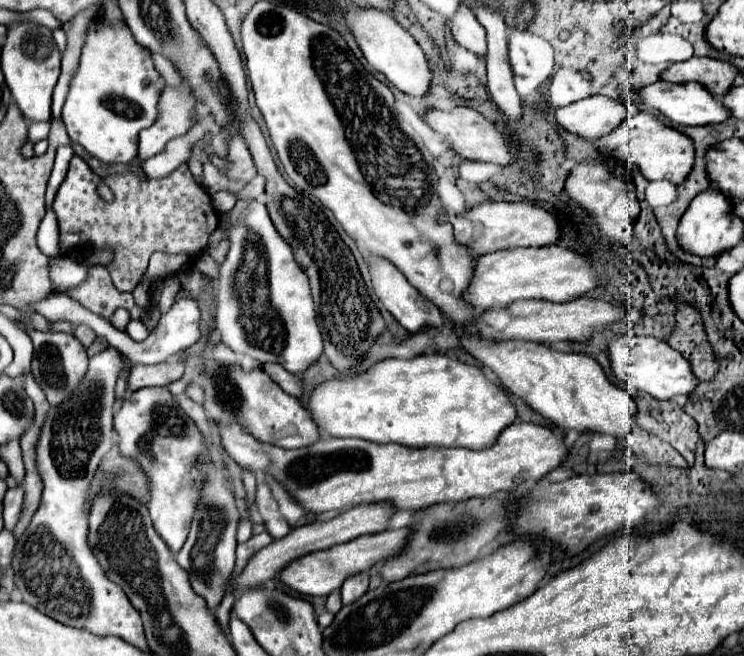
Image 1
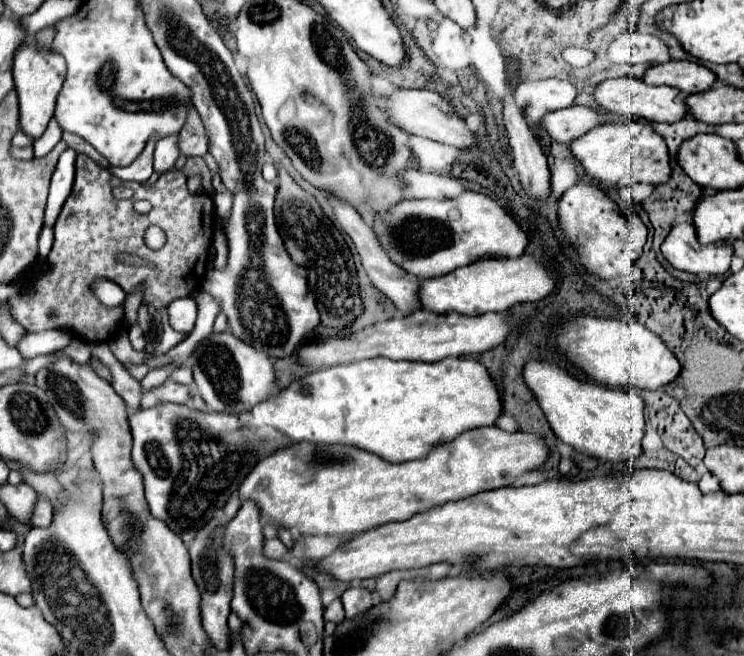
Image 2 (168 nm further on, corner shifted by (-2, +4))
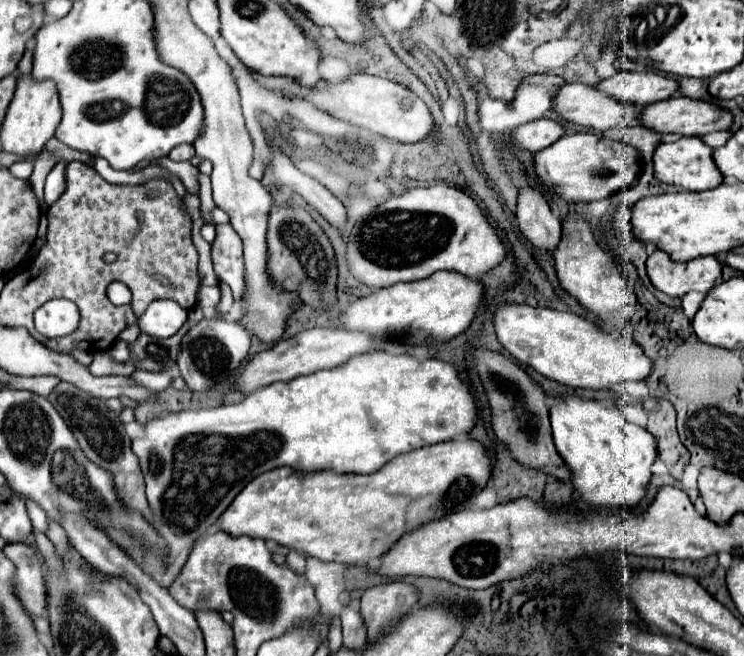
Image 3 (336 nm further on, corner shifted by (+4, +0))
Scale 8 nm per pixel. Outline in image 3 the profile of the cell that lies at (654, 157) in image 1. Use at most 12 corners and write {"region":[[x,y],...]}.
{"region":[[594,133],[564,135],[534,157],[566,201],[634,187],[638,151]]}

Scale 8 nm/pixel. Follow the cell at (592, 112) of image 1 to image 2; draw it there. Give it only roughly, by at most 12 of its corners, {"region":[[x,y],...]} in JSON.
{"region":[[580,105],[552,111],[540,127],[558,143],[570,143],[600,115]]}

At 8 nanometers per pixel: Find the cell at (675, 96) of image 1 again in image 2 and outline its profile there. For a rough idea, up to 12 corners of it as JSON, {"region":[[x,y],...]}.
{"region":[[634,77],[594,87],[600,109],[626,119],[684,117],[678,89]]}

